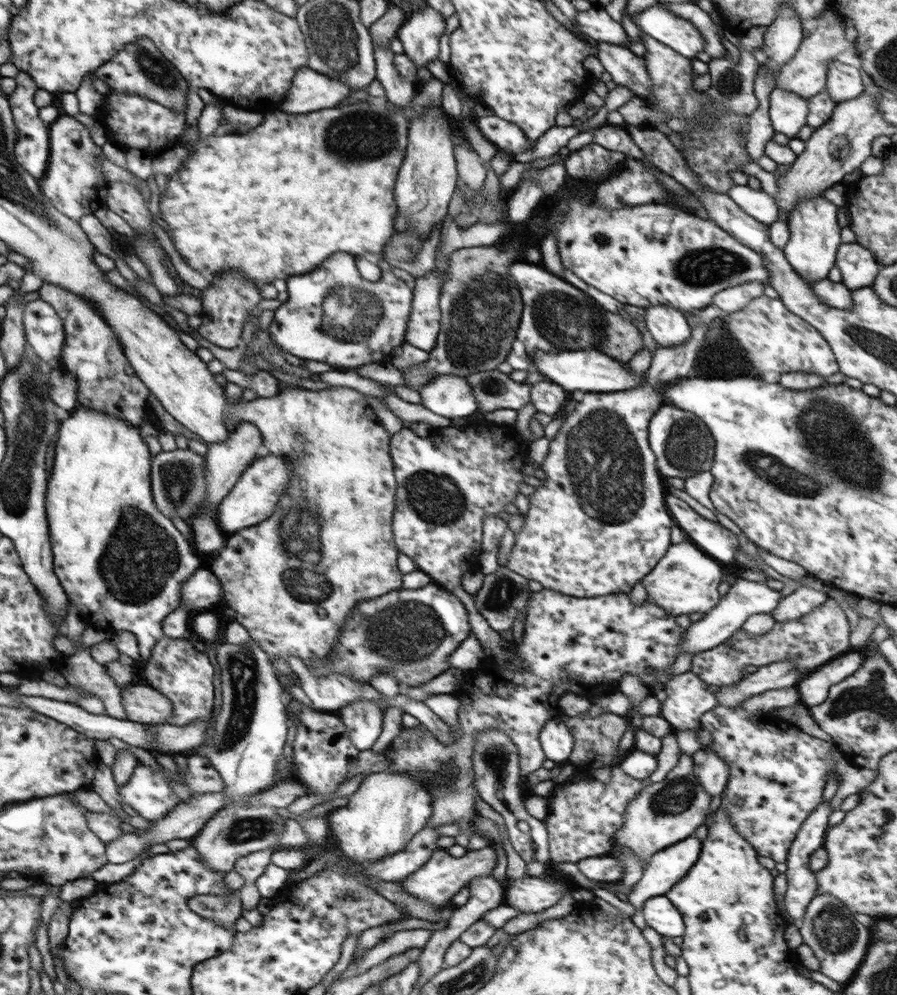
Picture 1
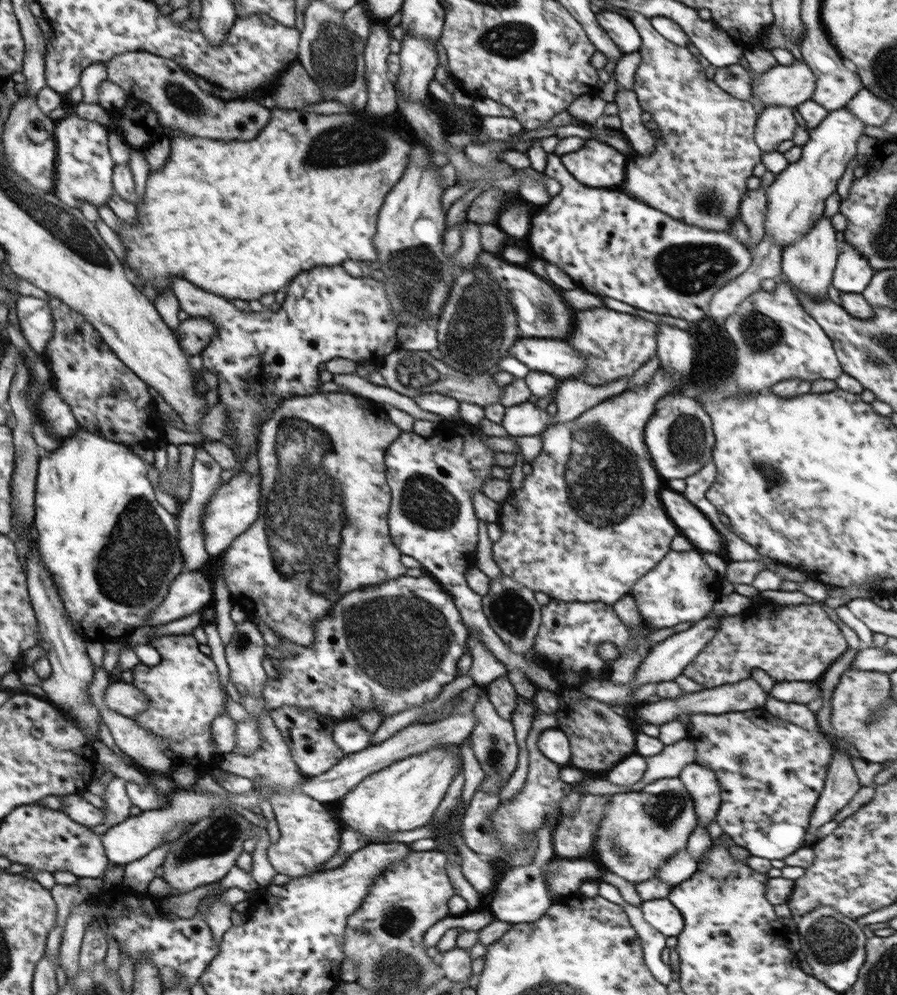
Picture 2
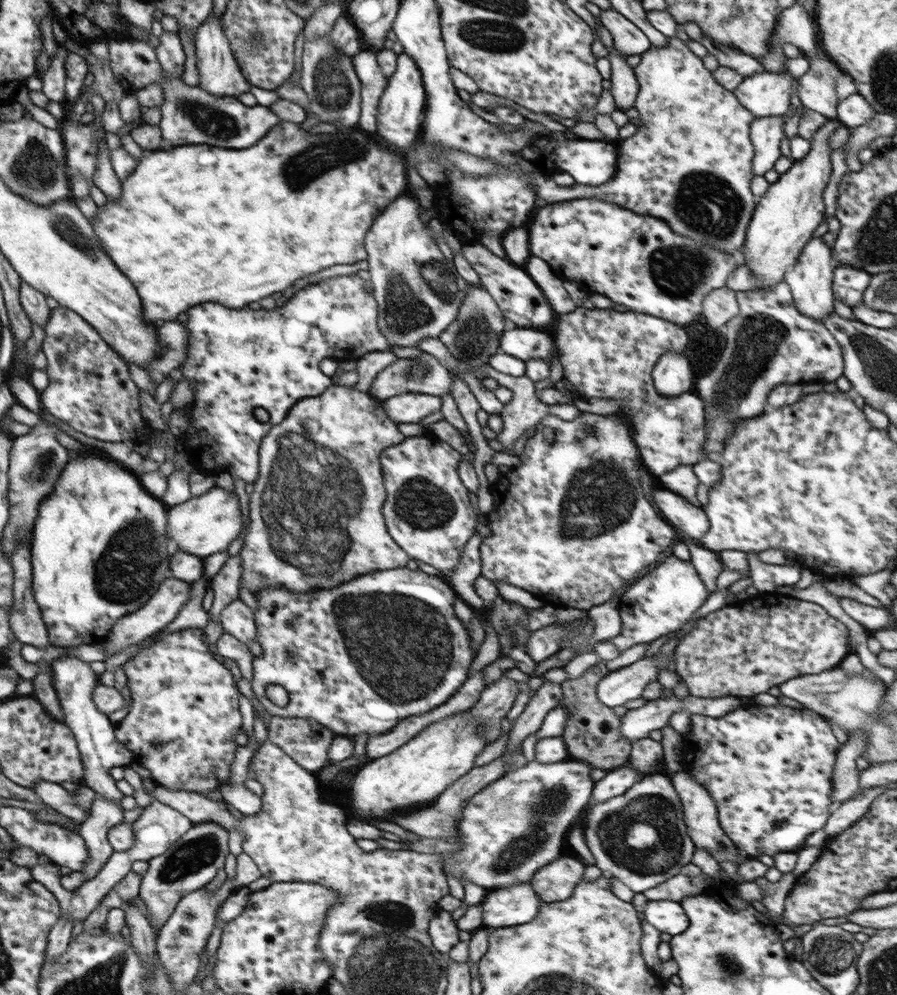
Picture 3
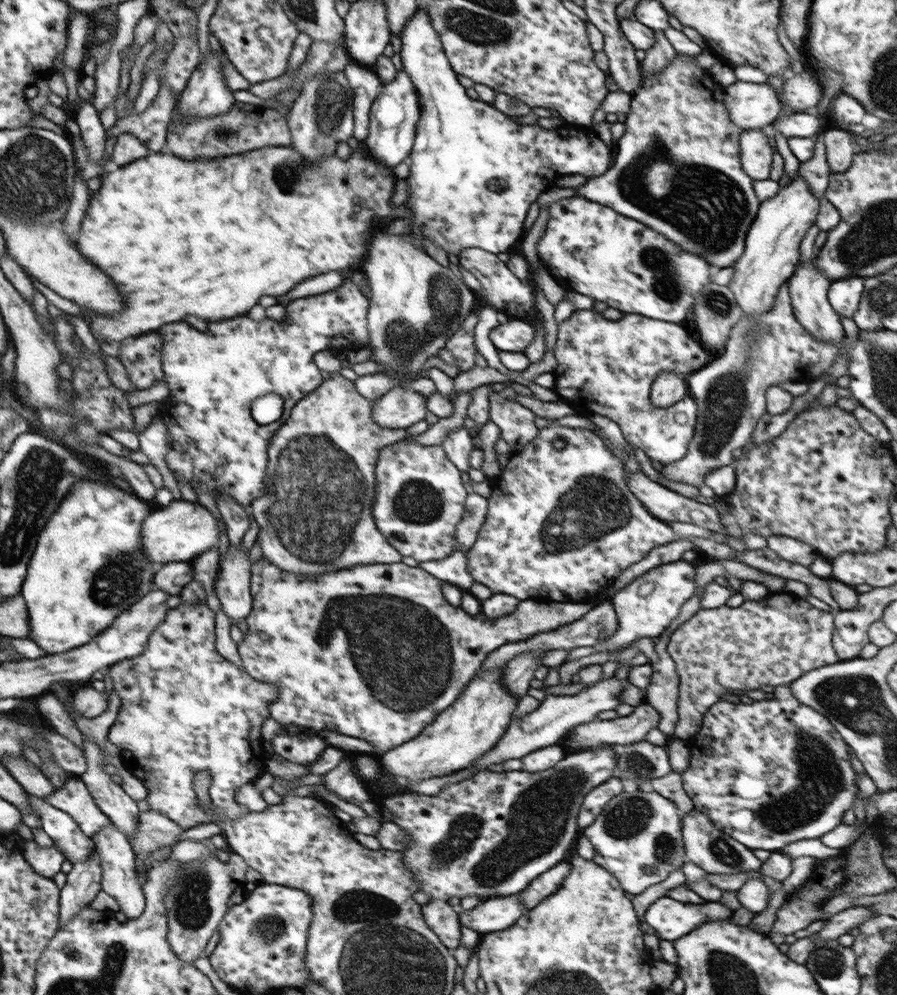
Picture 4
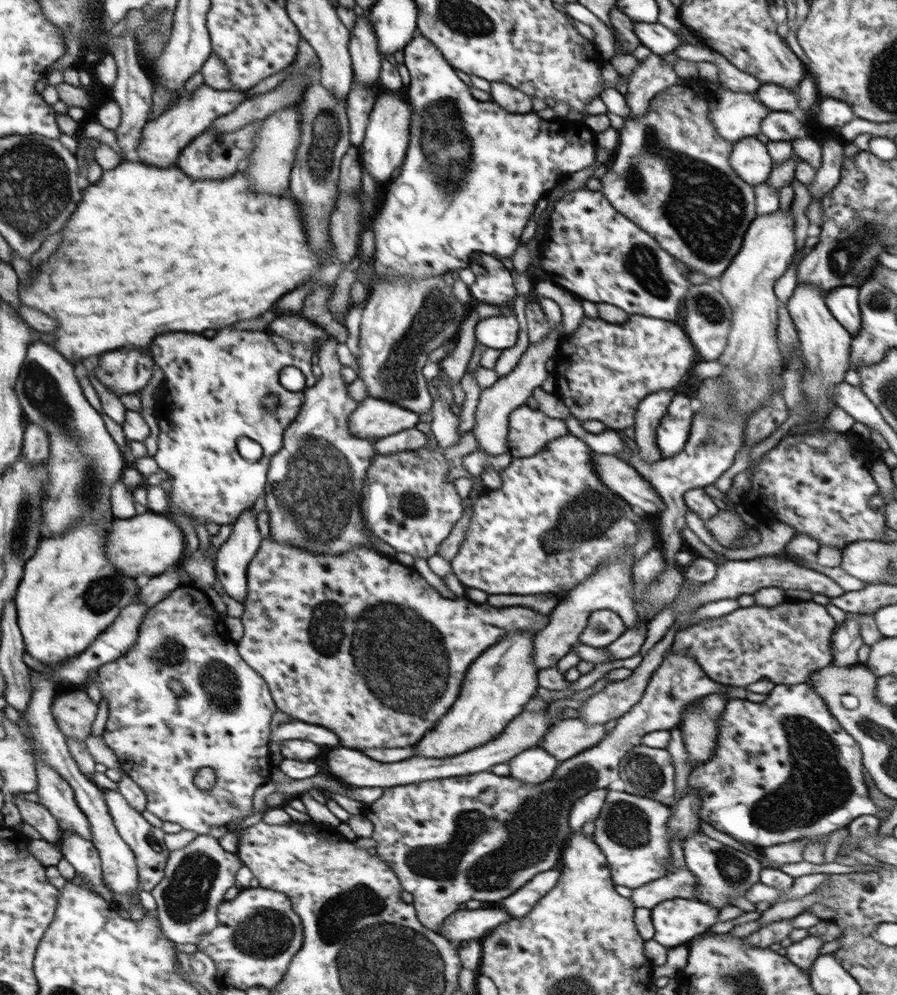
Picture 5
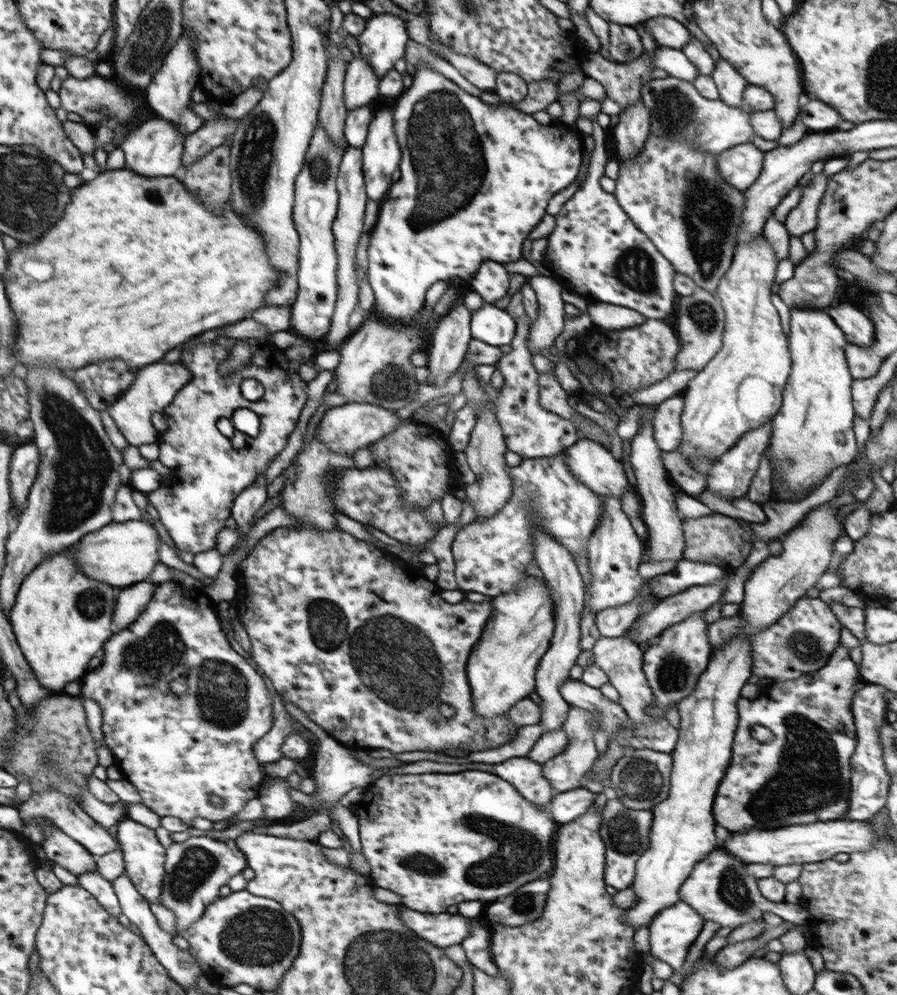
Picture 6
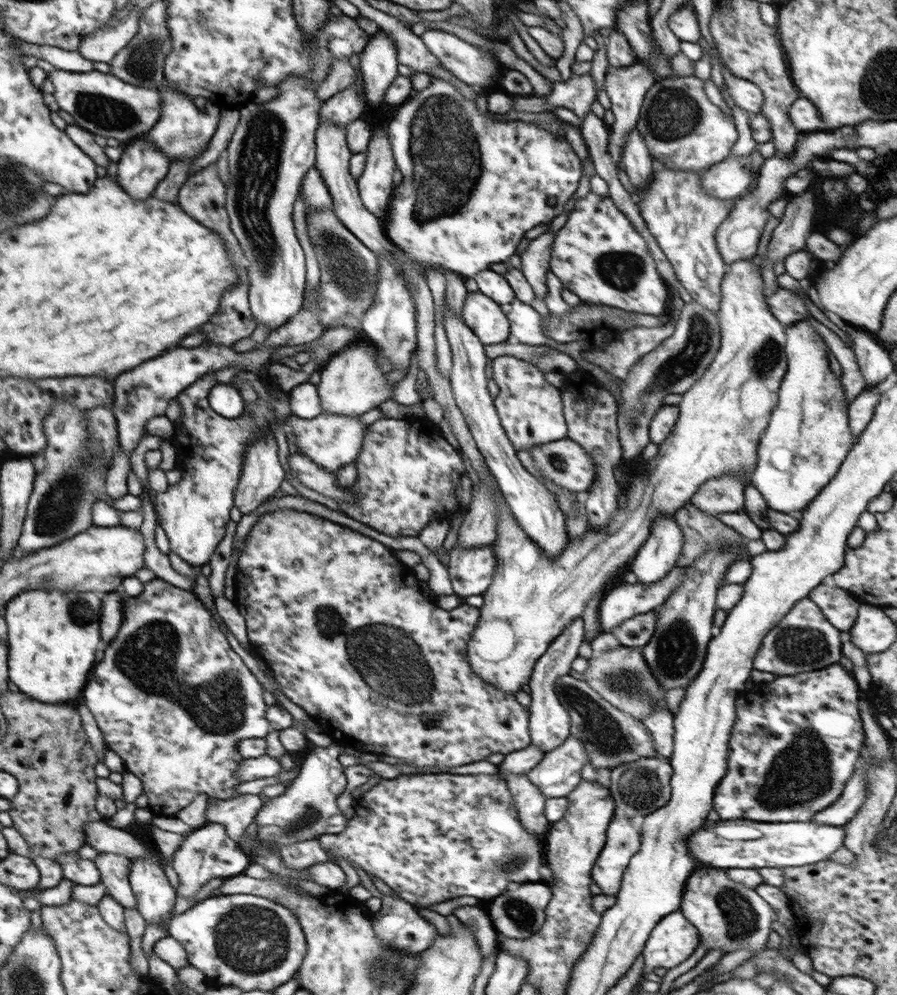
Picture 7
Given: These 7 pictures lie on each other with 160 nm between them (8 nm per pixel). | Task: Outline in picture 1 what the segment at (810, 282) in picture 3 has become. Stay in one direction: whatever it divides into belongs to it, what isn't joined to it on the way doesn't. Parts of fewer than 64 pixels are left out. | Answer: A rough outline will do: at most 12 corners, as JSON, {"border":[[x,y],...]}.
{"border":[[801,200],[782,248],[807,282],[835,266],[839,206]]}

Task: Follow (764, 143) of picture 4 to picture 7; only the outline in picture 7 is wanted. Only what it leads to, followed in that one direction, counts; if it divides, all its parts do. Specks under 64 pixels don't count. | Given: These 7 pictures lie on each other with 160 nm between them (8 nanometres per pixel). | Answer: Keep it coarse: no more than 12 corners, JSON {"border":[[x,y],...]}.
{"border":[[728,156],[700,173],[703,191],[729,200],[748,188],[752,159]]}

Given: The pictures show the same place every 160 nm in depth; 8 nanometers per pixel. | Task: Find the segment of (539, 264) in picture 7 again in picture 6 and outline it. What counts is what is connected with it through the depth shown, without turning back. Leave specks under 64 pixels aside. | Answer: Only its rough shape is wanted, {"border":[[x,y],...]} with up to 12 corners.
{"border":[[536,275],[538,316],[529,328],[531,354],[550,349],[564,328],[562,289]]}

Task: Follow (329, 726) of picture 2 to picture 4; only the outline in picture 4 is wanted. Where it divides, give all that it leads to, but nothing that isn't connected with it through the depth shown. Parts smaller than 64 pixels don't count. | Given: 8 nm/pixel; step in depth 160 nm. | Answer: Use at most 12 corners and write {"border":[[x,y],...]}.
{"border":[[282,726],[271,741],[286,761],[311,765],[328,746],[310,728]]}

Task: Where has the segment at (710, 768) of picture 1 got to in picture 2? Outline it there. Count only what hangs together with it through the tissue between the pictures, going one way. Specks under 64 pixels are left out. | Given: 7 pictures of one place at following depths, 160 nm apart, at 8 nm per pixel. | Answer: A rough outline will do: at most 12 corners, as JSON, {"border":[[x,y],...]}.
{"border":[[696,762],[677,776],[708,828],[721,803],[714,771]]}

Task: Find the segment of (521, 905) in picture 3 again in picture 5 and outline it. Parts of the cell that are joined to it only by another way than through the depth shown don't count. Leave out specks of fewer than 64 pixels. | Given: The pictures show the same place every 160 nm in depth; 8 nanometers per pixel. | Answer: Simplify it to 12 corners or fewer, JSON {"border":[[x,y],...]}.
{"border":[[499,903],[457,909],[441,936],[457,945],[481,939],[510,919]]}

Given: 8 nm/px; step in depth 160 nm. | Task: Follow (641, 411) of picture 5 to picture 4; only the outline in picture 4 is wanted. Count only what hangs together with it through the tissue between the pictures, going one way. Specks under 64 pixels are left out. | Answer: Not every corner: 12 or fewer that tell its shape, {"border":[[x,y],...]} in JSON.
{"border":[[662,373],[653,382],[650,402],[668,408],[690,395],[686,378]]}

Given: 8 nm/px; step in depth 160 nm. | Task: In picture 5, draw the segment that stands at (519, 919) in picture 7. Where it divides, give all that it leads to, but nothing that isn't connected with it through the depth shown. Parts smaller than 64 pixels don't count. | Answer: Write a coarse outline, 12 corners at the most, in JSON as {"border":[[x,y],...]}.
{"border":[[559,867],[534,875],[499,904],[523,918],[554,888]]}

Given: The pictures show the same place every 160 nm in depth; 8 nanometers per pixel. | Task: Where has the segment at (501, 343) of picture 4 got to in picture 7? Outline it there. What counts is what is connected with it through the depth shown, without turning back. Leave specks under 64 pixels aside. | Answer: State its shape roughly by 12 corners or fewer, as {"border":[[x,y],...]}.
{"border":[[480,291],[461,316],[484,345],[509,337],[507,315]]}

